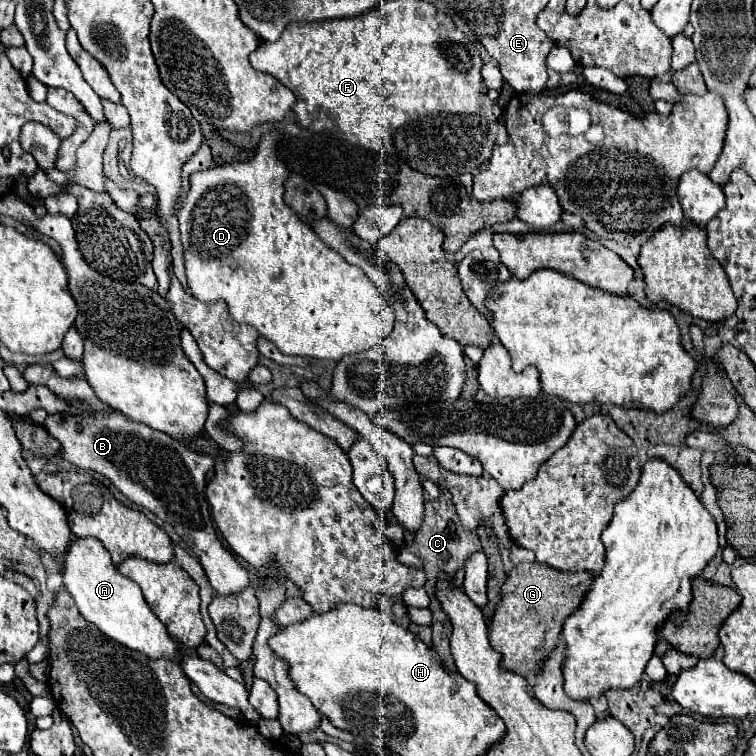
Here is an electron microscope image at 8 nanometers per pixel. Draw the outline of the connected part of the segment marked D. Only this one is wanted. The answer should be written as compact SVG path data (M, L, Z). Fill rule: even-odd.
M277 132L265 134L259 142L259 152L249 162L227 162L189 176L189 190L177 210L187 286L201 302L227 302L231 318L253 326L283 354L341 360L345 354L377 346L391 334L393 308L359 268L347 264L339 252L323 244L311 224L283 202L283 182L289 170L275 150L279 138Z

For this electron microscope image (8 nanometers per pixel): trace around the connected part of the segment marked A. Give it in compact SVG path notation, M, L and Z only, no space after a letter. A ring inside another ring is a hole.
M73 540L63 560L63 584L73 596L79 614L95 624L105 636L149 658L173 658L181 652L181 644L169 636L161 620L151 612L139 586L119 574L119 570L111 562L111 554L101 546L99 540Z

